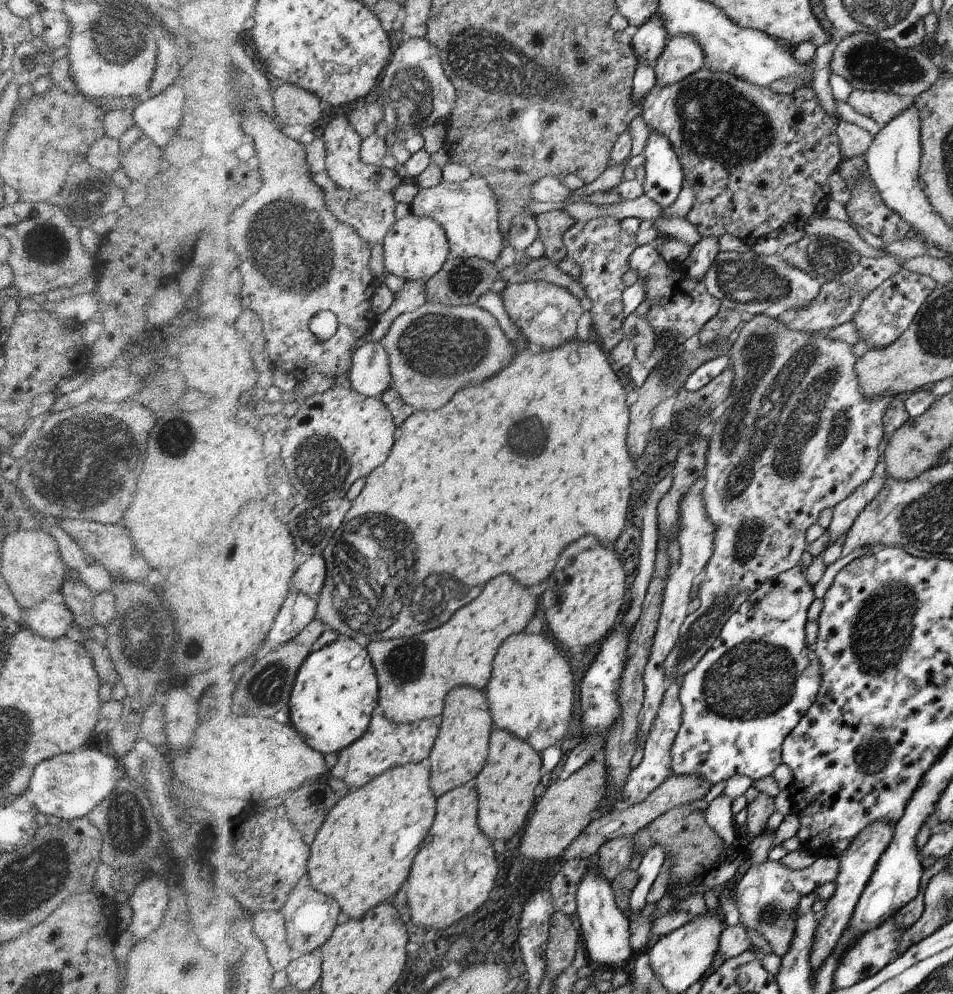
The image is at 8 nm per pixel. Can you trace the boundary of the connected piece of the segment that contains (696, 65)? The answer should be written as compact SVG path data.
M688 34L669 37L655 61L655 80L658 84L676 84L701 70L705 60L705 50L696 37Z

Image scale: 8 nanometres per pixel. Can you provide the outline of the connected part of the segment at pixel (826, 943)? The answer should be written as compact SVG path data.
M877 822L872 827L866 828L864 832L857 838L857 842L853 844L848 852L840 857L840 872L836 876L836 892L826 904L824 904L824 910L817 914L818 924L816 924L816 930L814 930L814 940L812 944L812 950L810 950L810 976L814 978L816 976L816 970L824 964L824 960L828 957L828 954L834 952L844 928L848 926L850 916L854 912L854 906L862 894L862 890L868 884L870 876L874 873L876 862L880 859L880 856L884 853L884 850L890 845L893 838L893 831L895 830L895 824L888 824L888 822Z

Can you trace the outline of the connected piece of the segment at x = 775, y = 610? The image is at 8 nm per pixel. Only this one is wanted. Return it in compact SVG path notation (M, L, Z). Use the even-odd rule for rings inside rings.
M798 565L777 579L766 580L725 622L710 650L681 678L679 697L683 713L670 752L670 777L698 776L712 786L734 775L745 775L755 782L772 775L782 764L782 744L817 702L822 684L820 660L806 646L804 634L806 612L813 603L812 584Z

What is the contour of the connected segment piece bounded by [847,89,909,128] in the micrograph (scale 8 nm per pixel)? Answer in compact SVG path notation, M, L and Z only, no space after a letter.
M861 89L852 90L847 104L850 104L856 113L874 120L881 128L909 107L894 92L862 91Z

